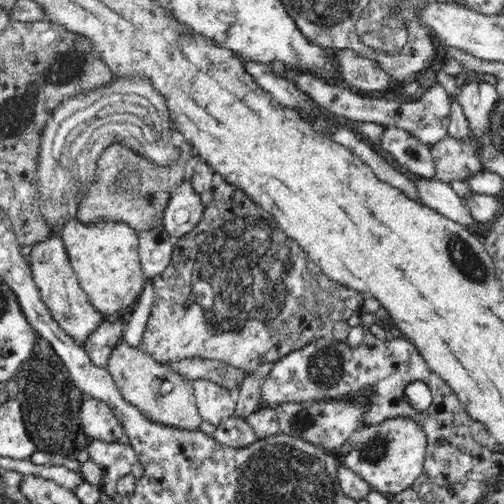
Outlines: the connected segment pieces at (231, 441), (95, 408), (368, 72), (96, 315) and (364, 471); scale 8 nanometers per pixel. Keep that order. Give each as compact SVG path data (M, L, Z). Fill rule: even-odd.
M241 418L226 419L213 432L213 438L227 448L246 448L257 442L253 428Z
M86 398L81 406L80 420L86 435L91 440L111 443L124 438L122 423L116 418L112 409L101 400Z
M343 49L339 52L339 64L343 65L343 80L358 88L366 95L369 92L389 90L394 81L391 73L374 60L356 55L353 50Z
M53 235L48 242L36 246L31 252L31 269L33 277L41 292L44 304L50 309L56 322L69 334L76 344L86 348L95 330L103 323L101 315L90 303L86 293L80 288L76 275L68 263L66 251L59 235Z
M406 417L385 420L377 425L366 425L352 435L352 450L342 460L345 468L350 468L365 482L372 491L381 493L400 493L413 487L421 474L427 439L420 425Z

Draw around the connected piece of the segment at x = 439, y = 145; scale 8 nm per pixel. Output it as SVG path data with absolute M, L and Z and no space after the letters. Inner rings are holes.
M447 136L430 145L429 149L434 176L442 182L450 183L454 179L463 179L468 172L482 171L482 165L474 155L469 136L465 141Z

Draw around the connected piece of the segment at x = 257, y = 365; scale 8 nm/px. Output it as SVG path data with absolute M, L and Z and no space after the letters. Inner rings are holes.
M230 183L213 188L213 199L203 219L174 246L170 264L152 278L156 289L154 306L138 346L140 351L163 365L202 359L256 372L312 341L330 337L332 324L347 321L359 311L362 302L358 292L328 280L317 264L312 266L309 254L286 236L278 221Z

